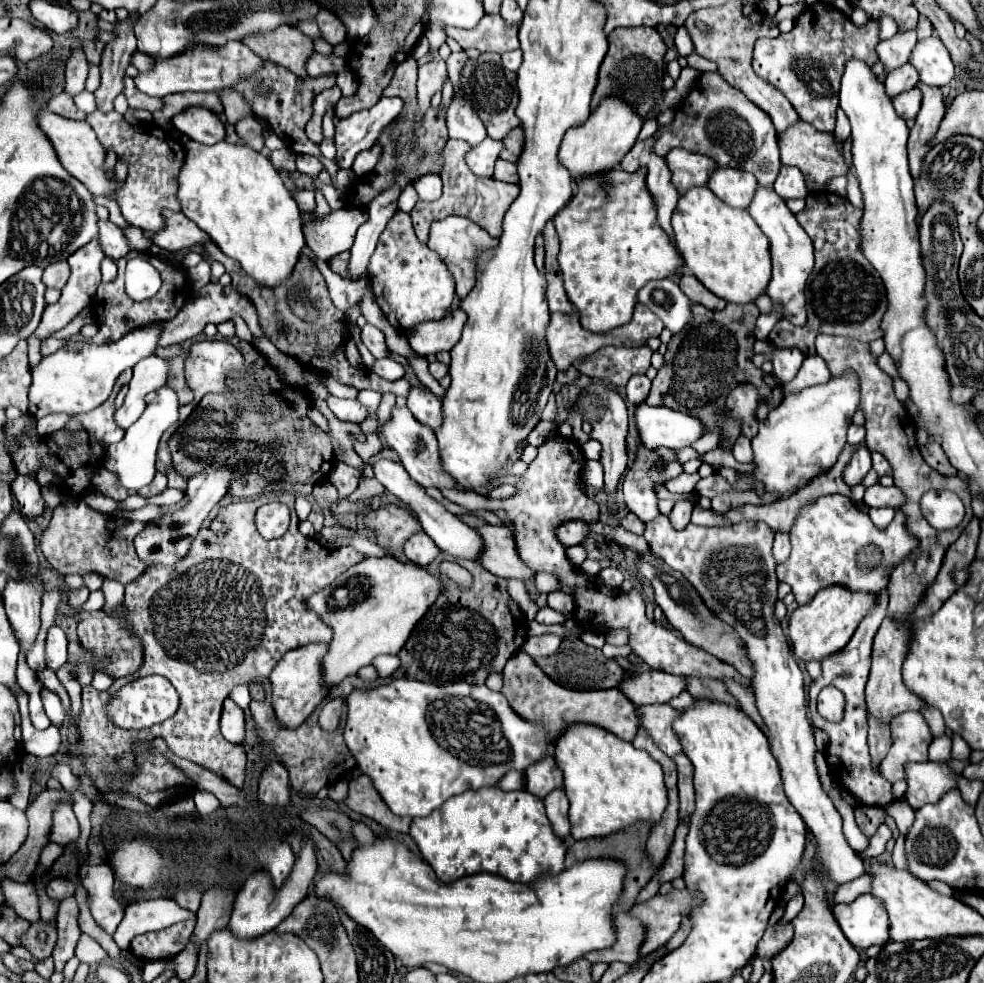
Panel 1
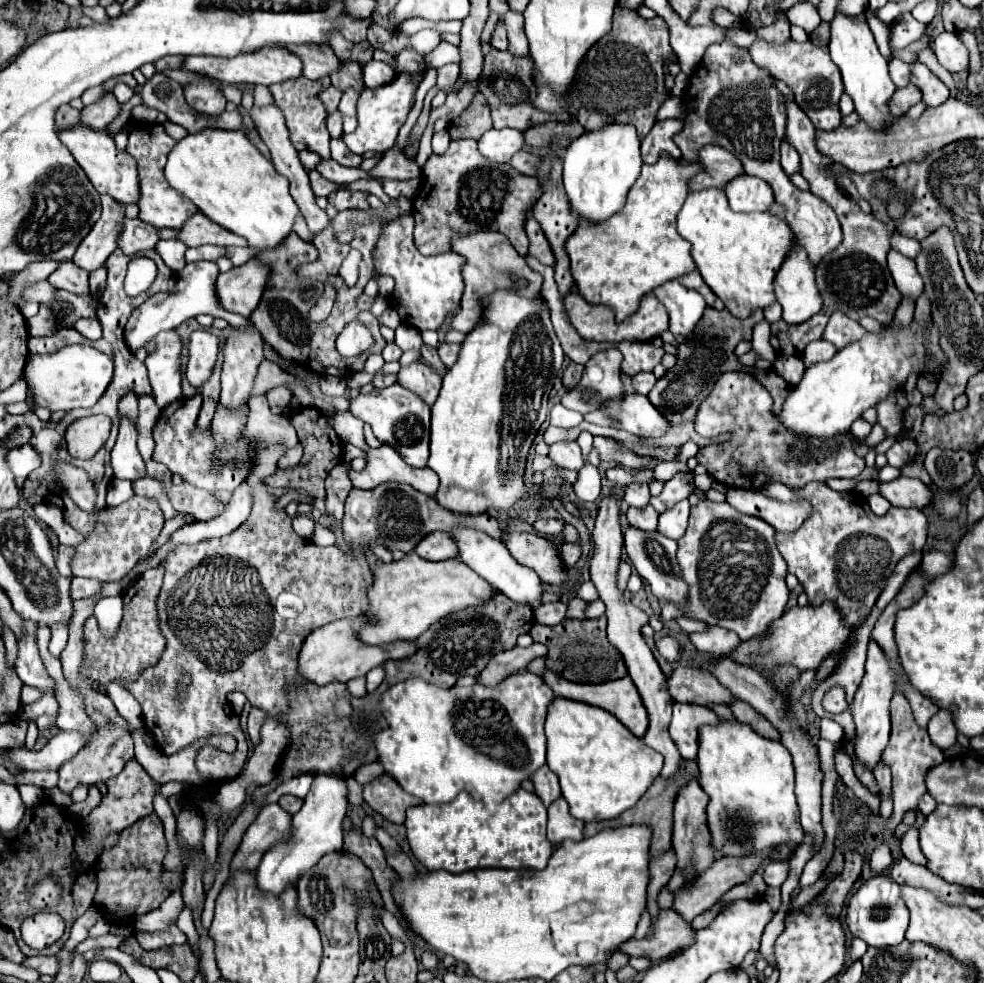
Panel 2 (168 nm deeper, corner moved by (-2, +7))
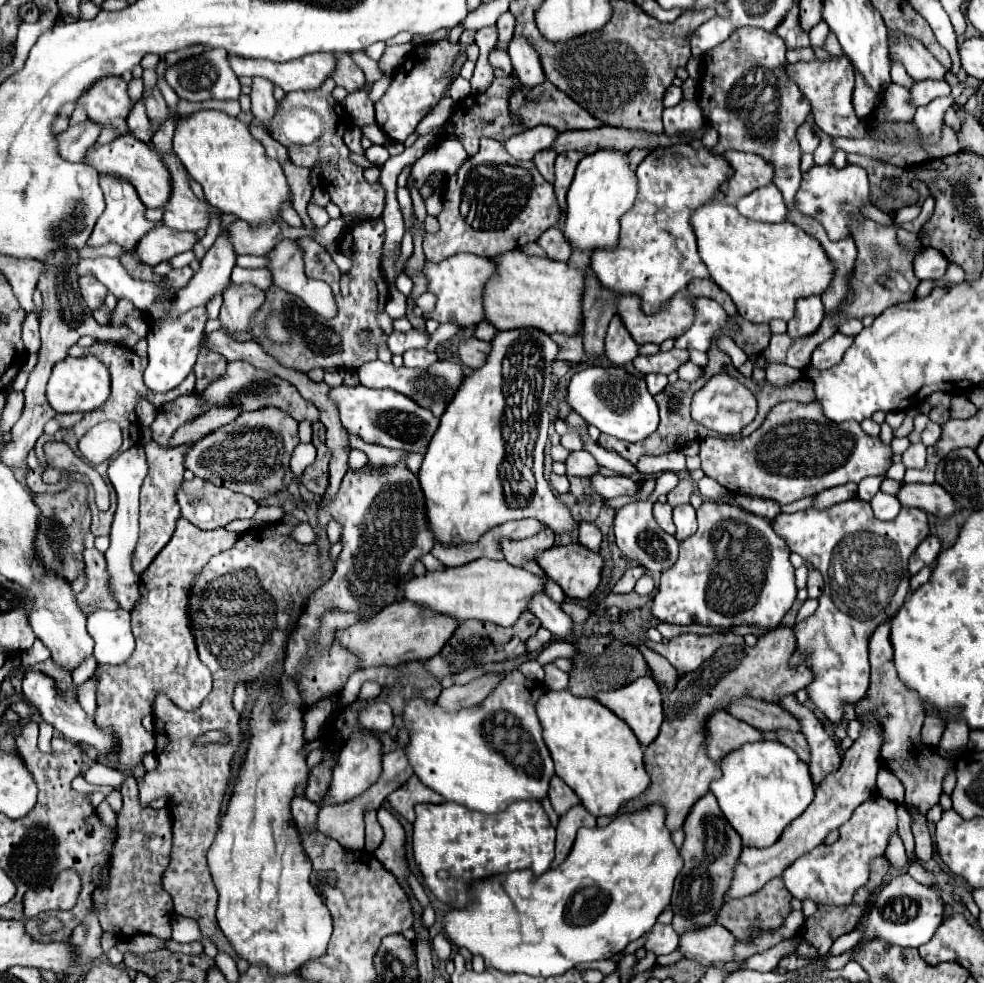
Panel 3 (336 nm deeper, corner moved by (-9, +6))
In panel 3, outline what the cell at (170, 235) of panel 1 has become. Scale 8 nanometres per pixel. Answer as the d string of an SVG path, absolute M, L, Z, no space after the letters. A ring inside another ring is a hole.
M236 221L226 231L232 233L232 243L238 255L268 255L280 241L278 223L270 223L270 227L246 227L246 223Z

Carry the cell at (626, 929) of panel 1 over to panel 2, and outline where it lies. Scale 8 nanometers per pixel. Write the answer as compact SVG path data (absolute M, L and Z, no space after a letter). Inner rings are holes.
M659 910L645 938L631 938L619 946L619 952L637 958L649 958L653 964L689 946L695 938L691 924L683 922L673 910Z

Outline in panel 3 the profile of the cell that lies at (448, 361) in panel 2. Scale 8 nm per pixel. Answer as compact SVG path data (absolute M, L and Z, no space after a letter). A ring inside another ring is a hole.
M472 337L468 341L460 341L460 345L458 345L460 361L466 367L472 367L472 369L482 367L482 363L486 363L486 355L488 353L490 353L490 343L480 341L476 337Z

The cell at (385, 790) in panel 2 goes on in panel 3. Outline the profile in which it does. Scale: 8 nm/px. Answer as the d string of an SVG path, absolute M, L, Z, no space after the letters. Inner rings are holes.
M412 775L402 787L398 787L394 793L390 793L388 801L410 823L414 823L414 817L416 817L414 805L418 805L420 801L422 803L444 803L442 795L426 789L426 785L420 779L416 779L416 775Z

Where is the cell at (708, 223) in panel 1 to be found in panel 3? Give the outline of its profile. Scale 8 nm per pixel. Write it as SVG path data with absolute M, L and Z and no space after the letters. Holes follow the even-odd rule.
M720 197L702 205L692 215L692 223L700 257L712 281L732 297L740 317L750 323L770 323L772 319L788 323L798 299L820 295L834 279L836 269L818 239L790 221L760 223L746 219Z

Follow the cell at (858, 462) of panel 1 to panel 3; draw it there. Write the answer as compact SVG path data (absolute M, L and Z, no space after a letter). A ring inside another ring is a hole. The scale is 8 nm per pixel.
M784 401L770 409L764 423L750 435L742 439L702 439L700 441L700 461L706 477L718 481L734 495L750 495L778 501L780 505L798 501L808 495L818 495L824 489L844 485L848 481L860 483L868 475L884 475L892 465L892 449L884 445L878 437L870 437L854 421L834 423L822 415L822 407L816 401L802 405L796 401Z

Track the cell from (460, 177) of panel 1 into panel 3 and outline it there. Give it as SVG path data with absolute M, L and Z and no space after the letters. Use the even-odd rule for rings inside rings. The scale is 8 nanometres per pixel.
M482 137L480 151L474 157L466 159L456 175L446 179L446 191L442 199L444 209L438 215L440 231L436 235L428 233L424 239L424 253L428 261L442 261L456 253L474 253L492 259L502 251L520 249L526 243L534 243L548 227L554 227L562 215L562 209L558 207L558 199L554 195L554 185L550 185L540 175L536 165L532 161L518 163L510 157L504 143L490 137Z

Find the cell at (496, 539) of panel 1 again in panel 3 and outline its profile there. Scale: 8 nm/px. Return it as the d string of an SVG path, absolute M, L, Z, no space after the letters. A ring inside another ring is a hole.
M570 543L538 553L538 565L562 587L566 597L588 599L602 579L604 559L580 543Z

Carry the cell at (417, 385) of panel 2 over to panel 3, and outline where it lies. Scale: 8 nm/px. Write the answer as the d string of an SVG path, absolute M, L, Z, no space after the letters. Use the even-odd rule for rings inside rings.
M410 349L404 353L404 365L406 367L420 367L420 369L426 369L428 365L434 363L436 353L430 353L426 349Z

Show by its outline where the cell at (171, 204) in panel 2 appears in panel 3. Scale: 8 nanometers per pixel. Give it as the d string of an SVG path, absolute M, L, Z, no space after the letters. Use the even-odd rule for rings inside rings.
M162 155L164 163L172 175L172 195L164 205L164 223L176 231L200 231L210 223L210 215L220 215L210 203L200 201L186 179L186 171L176 155Z

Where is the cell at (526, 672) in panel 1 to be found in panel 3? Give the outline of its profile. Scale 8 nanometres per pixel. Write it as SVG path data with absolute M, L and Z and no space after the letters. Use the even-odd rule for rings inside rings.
M640 677L618 691L600 693L598 701L618 715L644 747L658 737L664 721L664 709L662 695L658 695L658 685L654 679Z

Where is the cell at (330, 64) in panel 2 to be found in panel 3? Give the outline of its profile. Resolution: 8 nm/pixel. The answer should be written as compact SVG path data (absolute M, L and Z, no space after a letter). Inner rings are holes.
M336 55L336 57L338 57L338 63L332 73L332 79L336 81L336 85L344 87L348 93L362 89L366 85L362 69L352 61L350 55Z

